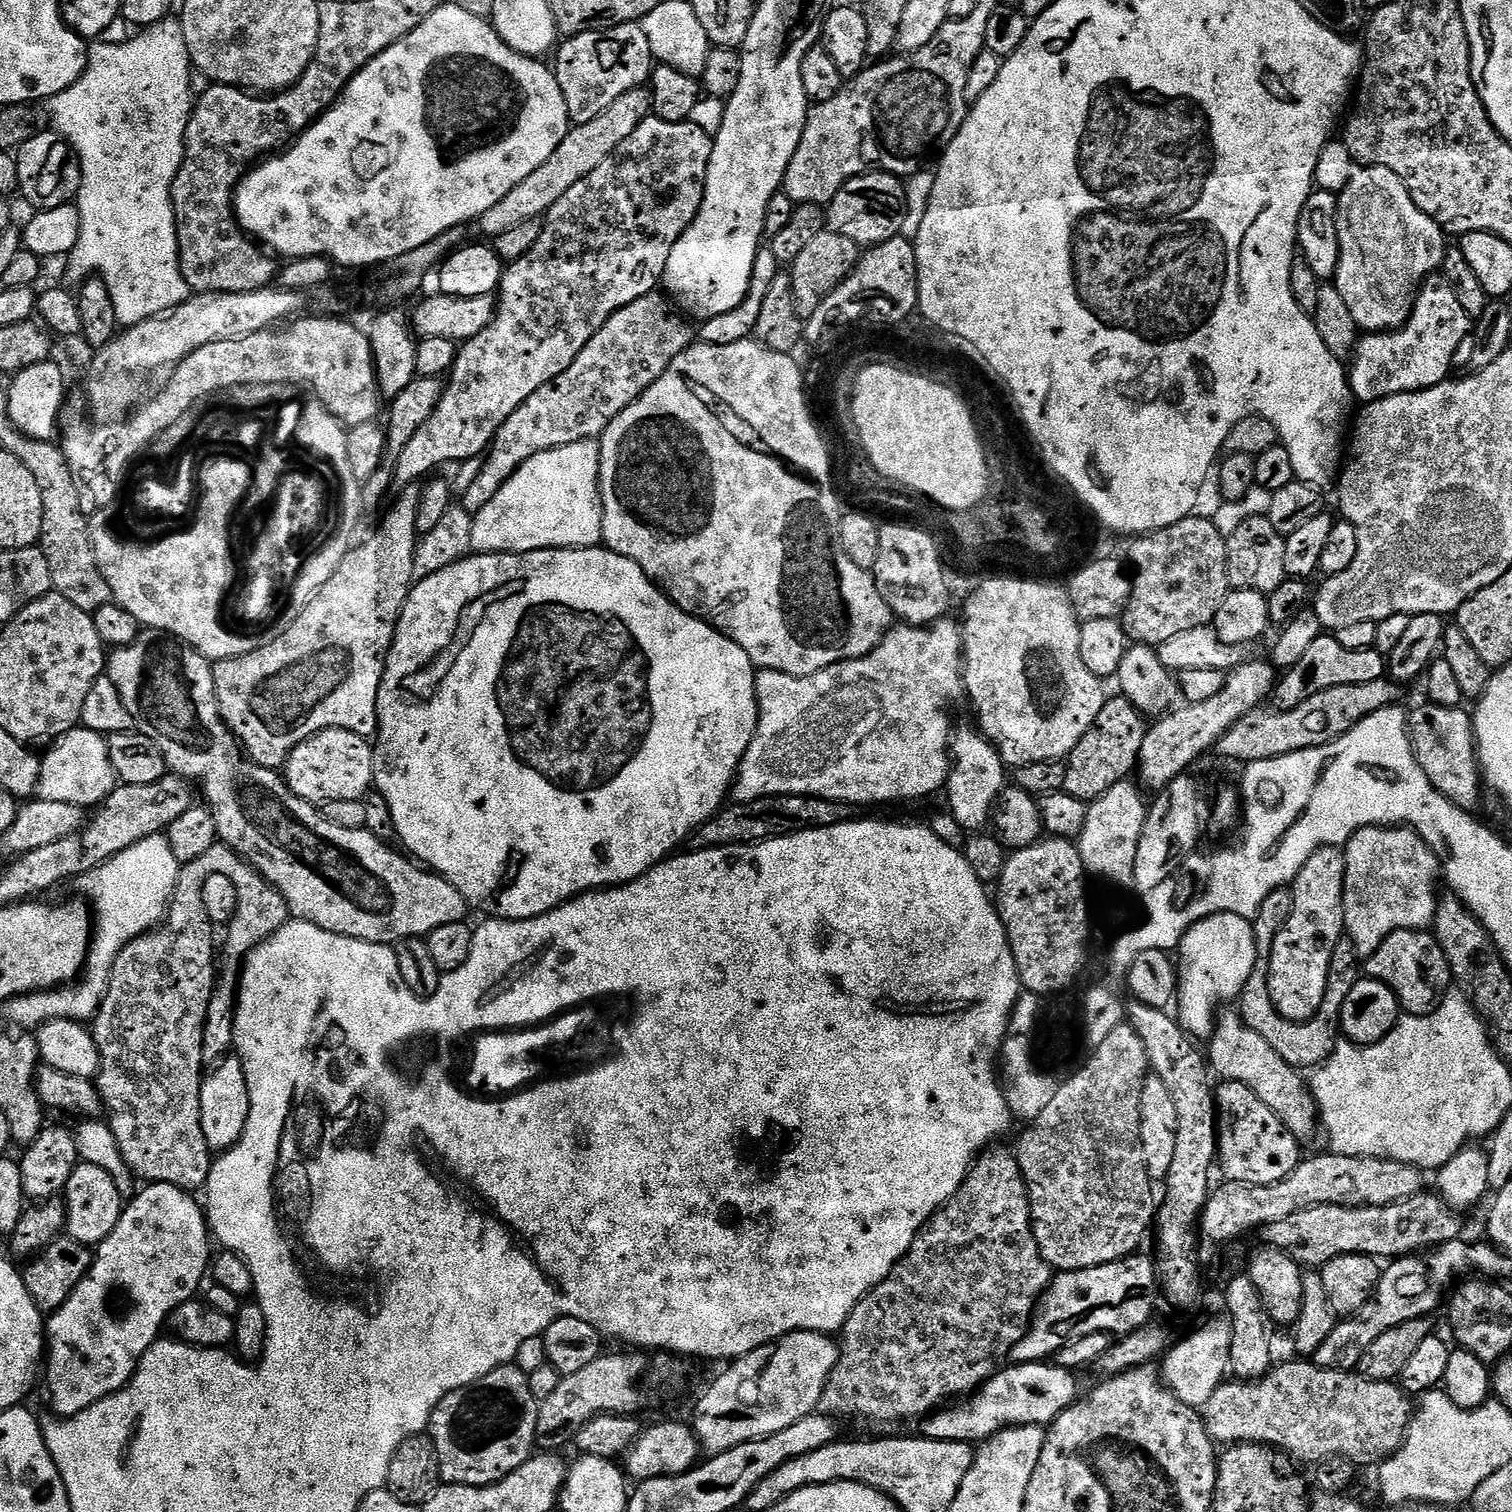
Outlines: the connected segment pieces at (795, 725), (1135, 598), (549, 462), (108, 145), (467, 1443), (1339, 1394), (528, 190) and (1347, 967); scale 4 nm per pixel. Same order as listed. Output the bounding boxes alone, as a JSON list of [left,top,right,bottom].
[[734,618,964,804],[1122,514,1228,646],[472,440,604,552],[46,18,194,326],[430,1363,540,1486],[1202,1358,1414,1466],[478,86,651,238],[1238,887,1362,1070]]

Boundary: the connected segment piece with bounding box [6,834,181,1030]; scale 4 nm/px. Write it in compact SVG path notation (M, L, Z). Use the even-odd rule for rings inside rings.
M161 834L142 838L142 842L134 842L134 846L114 854L104 864L79 877L79 895L90 901L94 913L88 963L84 965L78 982L47 992L30 992L26 996L12 997L6 1005L8 1016L12 1019L9 1021L29 1030L36 1030L40 1025L56 1019L91 1021L108 993L112 967L121 950L131 940L137 940L145 932L152 931L168 913L180 869L181 865L174 858L174 850L170 850L167 835Z

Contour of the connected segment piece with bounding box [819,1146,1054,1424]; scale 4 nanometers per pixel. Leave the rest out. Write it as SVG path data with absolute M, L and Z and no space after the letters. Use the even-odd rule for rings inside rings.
M1000 1146L989 1147L980 1153L976 1163L972 1165L972 1171L964 1180L963 1186L925 1222L922 1230L914 1238L910 1250L895 1264L891 1274L879 1286L873 1288L869 1295L863 1296L858 1306L854 1306L854 1310L848 1316L842 1329L844 1340L842 1339L840 1361L836 1364L836 1369L832 1371L832 1377L824 1387L824 1393L820 1399L819 1411L823 1415L833 1418L853 1416L856 1420L869 1420L872 1424L896 1424L899 1420L918 1419L919 1421L937 1411L941 1406L975 1393L980 1385L996 1375L1002 1364L1000 1359L1003 1356L1005 1359L1012 1349L1022 1343L1028 1335L1036 1306L1051 1284L1054 1270L1044 1261L1040 1253L1040 1247L1032 1229L1032 1205L1028 1202L1028 1187L1013 1149L996 1147Z

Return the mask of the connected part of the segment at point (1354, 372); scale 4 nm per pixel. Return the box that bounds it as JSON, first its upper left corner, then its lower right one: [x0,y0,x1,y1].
[1350,274,1474,404]

